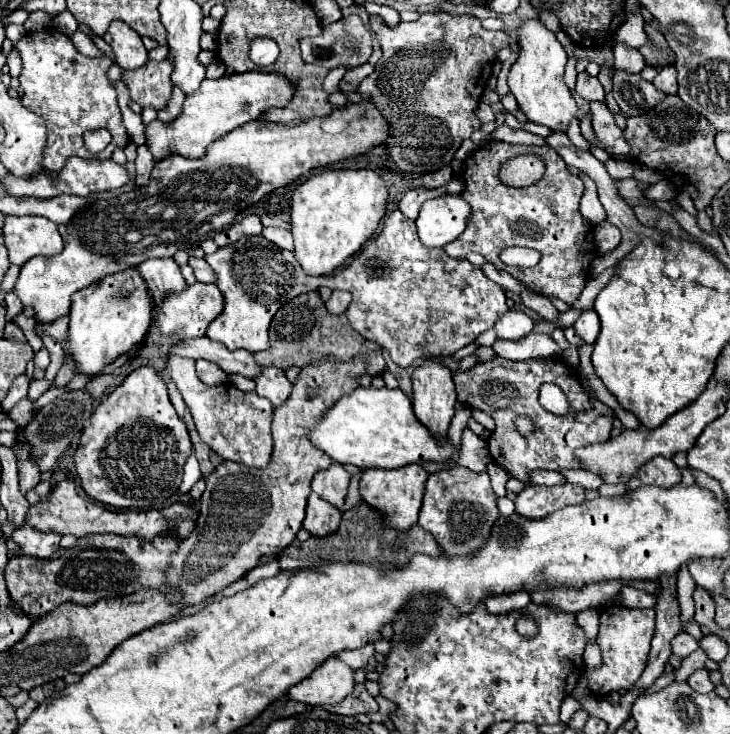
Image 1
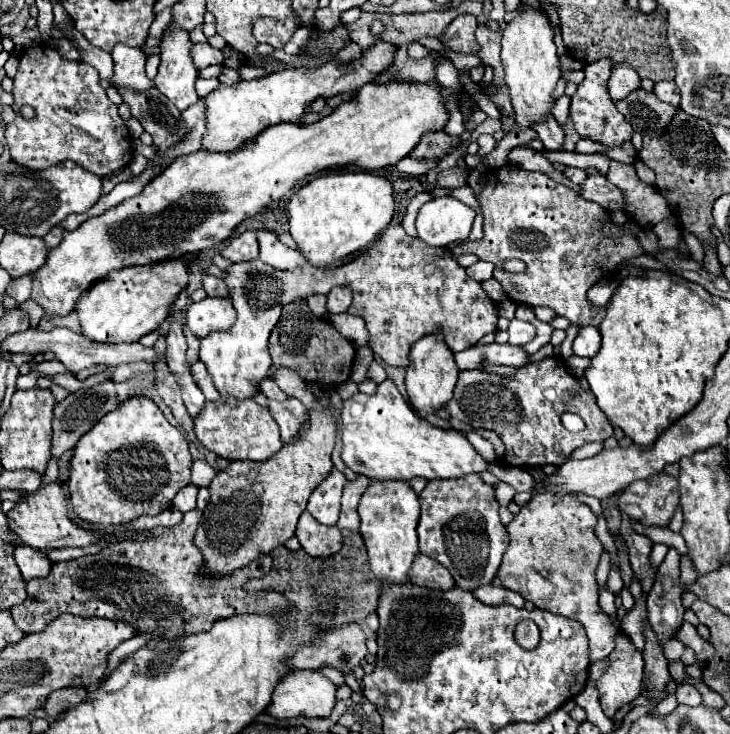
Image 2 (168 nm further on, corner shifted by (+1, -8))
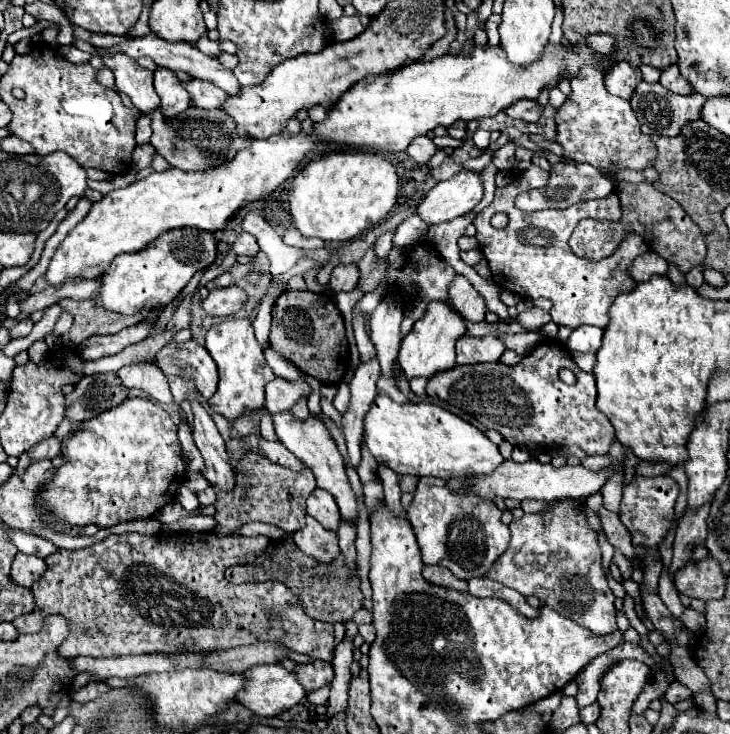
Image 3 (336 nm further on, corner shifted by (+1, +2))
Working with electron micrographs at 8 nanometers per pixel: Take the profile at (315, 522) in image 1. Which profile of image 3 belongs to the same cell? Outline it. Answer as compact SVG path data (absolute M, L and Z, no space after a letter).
M307 516L307 524L301 532L293 534L293 542L311 558L317 562L329 564L339 556L339 544L337 534L323 528L317 520Z

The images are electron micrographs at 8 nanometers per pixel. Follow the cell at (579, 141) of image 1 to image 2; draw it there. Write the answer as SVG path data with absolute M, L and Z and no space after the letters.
M563 94L561 98L557 98L555 108L553 108L553 116L555 116L559 126L565 126L565 122L569 120L569 106L571 106L571 98L569 96Z

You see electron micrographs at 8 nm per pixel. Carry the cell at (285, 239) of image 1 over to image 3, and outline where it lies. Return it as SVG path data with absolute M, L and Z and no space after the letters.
M253 210L243 216L241 228L257 238L261 250L269 256L271 274L273 274L273 276L279 276L279 274L287 272L287 270L289 270L299 258L303 258L303 256L313 258L313 260L319 262L321 266L325 266L327 260L329 260L329 252L327 252L325 248L321 248L321 250L311 250L311 252L301 252L301 250L297 250L297 248L287 246L287 244L277 236L277 232L275 232L257 212L253 212Z

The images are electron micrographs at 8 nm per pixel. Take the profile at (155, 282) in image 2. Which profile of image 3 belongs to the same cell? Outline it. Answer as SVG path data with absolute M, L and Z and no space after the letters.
M197 228L169 230L157 236L147 248L133 254L119 254L109 270L101 276L101 292L93 296L93 302L105 310L119 314L137 314L141 308L161 308L175 300L175 296L187 286L195 272L205 270L217 254L217 240L213 232Z

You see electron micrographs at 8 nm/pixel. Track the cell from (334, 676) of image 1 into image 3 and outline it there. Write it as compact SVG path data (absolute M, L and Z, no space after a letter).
M259 664L243 672L245 686L237 692L235 702L257 716L277 716L305 698L305 688L293 672L279 664Z

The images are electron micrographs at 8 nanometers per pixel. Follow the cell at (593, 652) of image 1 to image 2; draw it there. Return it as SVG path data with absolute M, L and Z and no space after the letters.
M533 494L507 524L509 546L497 572L505 588L519 592L537 608L581 622L589 638L591 662L605 660L613 652L613 638L619 632L619 622L603 614L597 604L599 588L595 582L595 568L603 546L593 534L595 524L597 516L593 510L571 494Z

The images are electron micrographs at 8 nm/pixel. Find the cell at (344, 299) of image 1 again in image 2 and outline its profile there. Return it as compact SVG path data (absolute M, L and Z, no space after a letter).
M337 288L327 294L327 310L329 314L341 314L347 312L351 306L351 290L349 288Z

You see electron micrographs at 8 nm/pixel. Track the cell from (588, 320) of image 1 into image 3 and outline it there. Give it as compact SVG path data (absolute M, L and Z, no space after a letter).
M579 326L577 330L571 332L571 336L567 338L565 346L571 352L597 352L601 348L601 338L603 338L603 330L595 328L595 326Z

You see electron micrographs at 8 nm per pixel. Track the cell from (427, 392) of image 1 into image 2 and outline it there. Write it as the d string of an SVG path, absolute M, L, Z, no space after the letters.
M429 334L429 336L417 340L411 346L409 360L411 362L407 366L407 376L405 376L409 402L421 418L427 418L427 416L435 414L437 410L441 410L449 402L449 398L453 398L453 388L455 388L459 370L453 360L453 352L445 346L445 342L439 334Z

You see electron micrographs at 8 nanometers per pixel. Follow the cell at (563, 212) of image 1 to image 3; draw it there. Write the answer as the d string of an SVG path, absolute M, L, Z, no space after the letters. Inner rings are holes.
M531 166L525 174L515 178L513 184L499 188L495 192L495 200L477 214L473 220L479 240L479 248L483 256L489 262L493 282L503 288L511 290L521 298L533 300L533 298L547 298L553 302L551 316L555 324L563 324L569 328L579 328L583 324L591 324L597 328L605 328L609 324L609 308L613 300L623 294L631 292L635 288L635 280L629 274L631 262L645 254L649 248L645 242L641 242L639 236L627 236L621 242L621 248L609 258L599 262L589 262L573 256L567 240L571 238L571 232L575 230L577 222L583 218L599 218L599 220L621 220L621 206L617 194L609 194L605 198L587 200L573 204L565 210L539 210L525 214L515 208L515 196L519 192L527 192L531 188L541 188L549 180L549 172ZM505 212L509 217L509 226L505 230L495 230L489 220L493 214Z

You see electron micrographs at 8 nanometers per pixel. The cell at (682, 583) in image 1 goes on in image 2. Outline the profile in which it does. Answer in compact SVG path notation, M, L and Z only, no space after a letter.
M681 556L681 582L683 582L683 592L687 592L687 586L691 586L697 580L697 572L693 570L693 564L689 562L687 556Z

